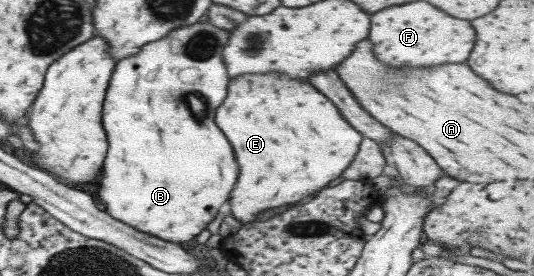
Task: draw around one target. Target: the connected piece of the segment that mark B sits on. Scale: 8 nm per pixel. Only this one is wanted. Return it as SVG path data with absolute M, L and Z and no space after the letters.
M199 20L198 22L172 29L160 40L150 41L141 47L136 54L116 61L111 72L111 77L131 77L131 97L129 97L129 107L125 105L125 113L123 113L123 103L117 103L117 119L115 119L115 113L111 113L111 111L115 111L115 103L113 105L105 103L107 107L102 105L101 123L106 135L107 149L102 161L102 178L92 189L95 201L103 203L105 205L104 212L108 213L114 220L119 220L122 224L127 224L134 230L148 233L149 236L179 244L187 249L194 249L195 236L200 231L203 231L207 223L215 217L217 209L221 207L221 203L225 203L228 200L231 188L235 183L235 179L237 179L237 162L235 161L232 147L227 138L221 135L221 130L213 121L216 107L224 100L228 86L229 79L221 54L229 34L229 31L218 28L207 20Z

